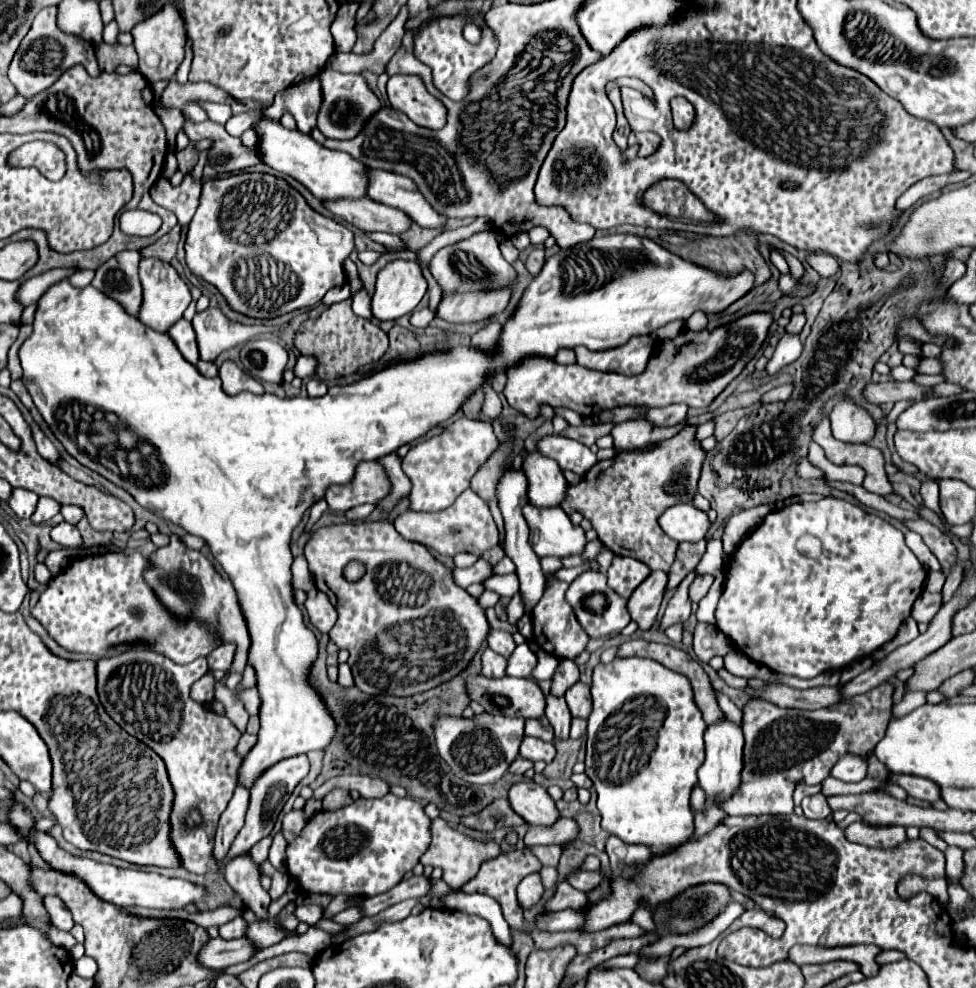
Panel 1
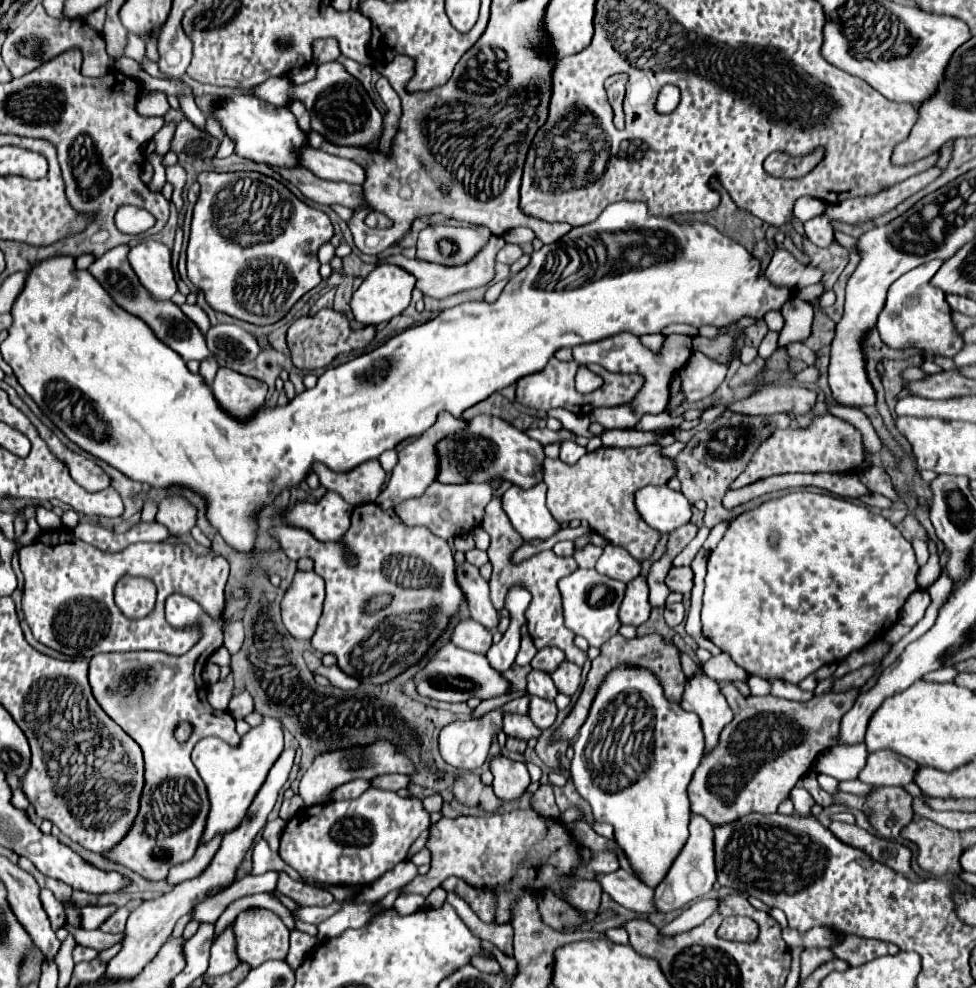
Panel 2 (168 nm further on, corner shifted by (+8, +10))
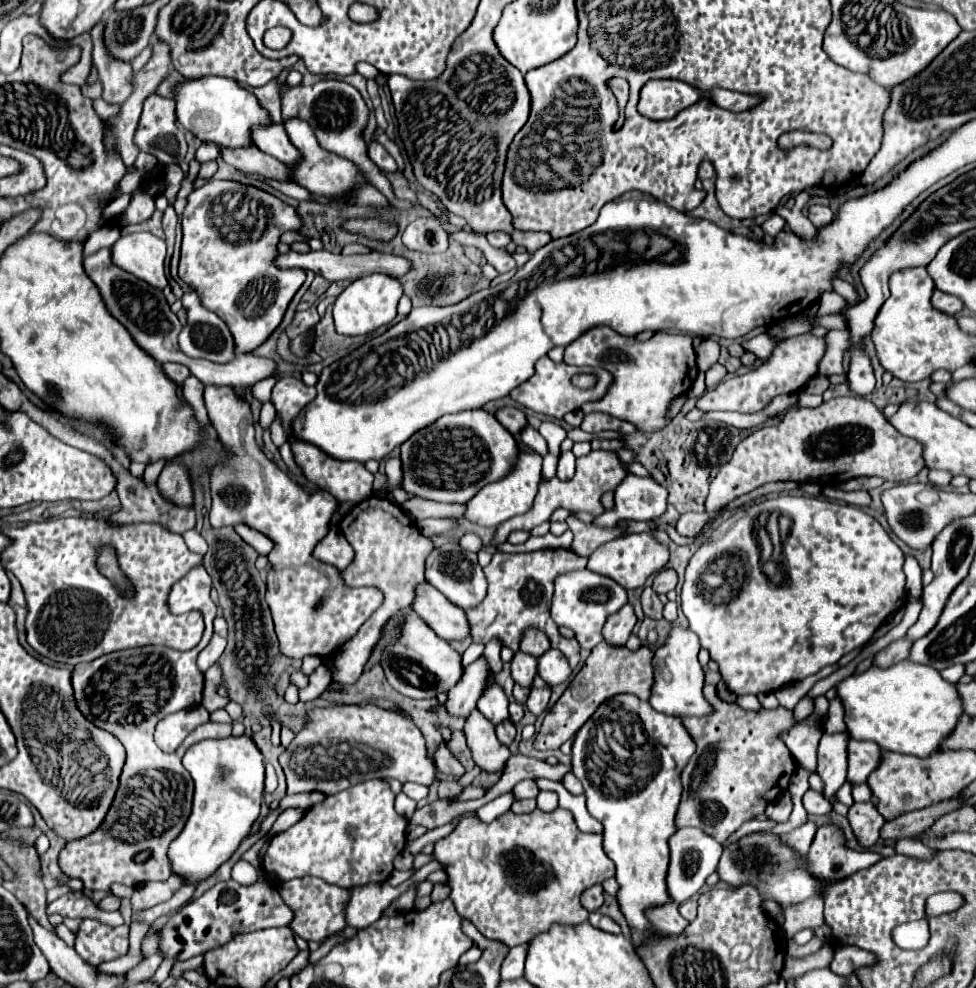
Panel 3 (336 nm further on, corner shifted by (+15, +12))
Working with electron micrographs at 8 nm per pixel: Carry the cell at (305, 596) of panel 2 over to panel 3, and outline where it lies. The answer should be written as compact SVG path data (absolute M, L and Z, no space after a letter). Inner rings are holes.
M206 388L204 390L204 400L206 400L206 410L212 426L218 432L218 438L224 446L224 450L230 454L226 462L216 464L210 470L210 496L212 496L212 508L210 508L210 524L214 528L222 526L234 526L234 524L248 524L250 528L260 530L266 534L272 542L274 548L268 554L270 560L270 570L266 578L266 600L272 610L276 634L280 640L280 650L284 656L300 660L308 654L328 658L336 650L340 650L358 630L360 626L370 618L370 614L380 606L382 594L376 588L350 588L344 584L340 570L316 560L312 556L312 550L316 544L328 534L330 528L330 518L332 512L338 508L338 500L326 492L318 490L314 494L308 494L298 486L286 472L282 472L266 454L258 448L254 440L254 426L252 426L252 414L250 414L250 404L248 400L242 400L234 394L234 388Z

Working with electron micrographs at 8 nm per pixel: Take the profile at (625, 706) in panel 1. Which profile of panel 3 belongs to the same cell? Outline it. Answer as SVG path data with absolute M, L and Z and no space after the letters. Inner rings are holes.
M620 694L604 702L574 738L572 772L584 786L588 812L604 824L604 852L616 864L616 882L620 886L616 900L630 926L634 948L640 948L650 940L652 934L656 934L656 928L646 918L646 910L672 902L672 896L668 896L666 888L666 872L670 860L668 838L672 832L676 832L674 814L682 794L680 772L694 754L694 748L696 744L682 726L680 718L660 714L648 702L642 702L630 694ZM614 714L628 718L628 728L622 728L624 742L618 742L614 736Z

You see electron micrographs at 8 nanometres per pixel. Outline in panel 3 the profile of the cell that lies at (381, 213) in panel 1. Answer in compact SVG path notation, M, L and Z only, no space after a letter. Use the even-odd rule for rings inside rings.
M248 146L248 148L220 148L220 156L226 164L242 170L242 172L258 172L262 176L268 178L276 178L276 180L288 180L288 172L290 168L286 164L280 164L280 160L258 152L256 146Z

